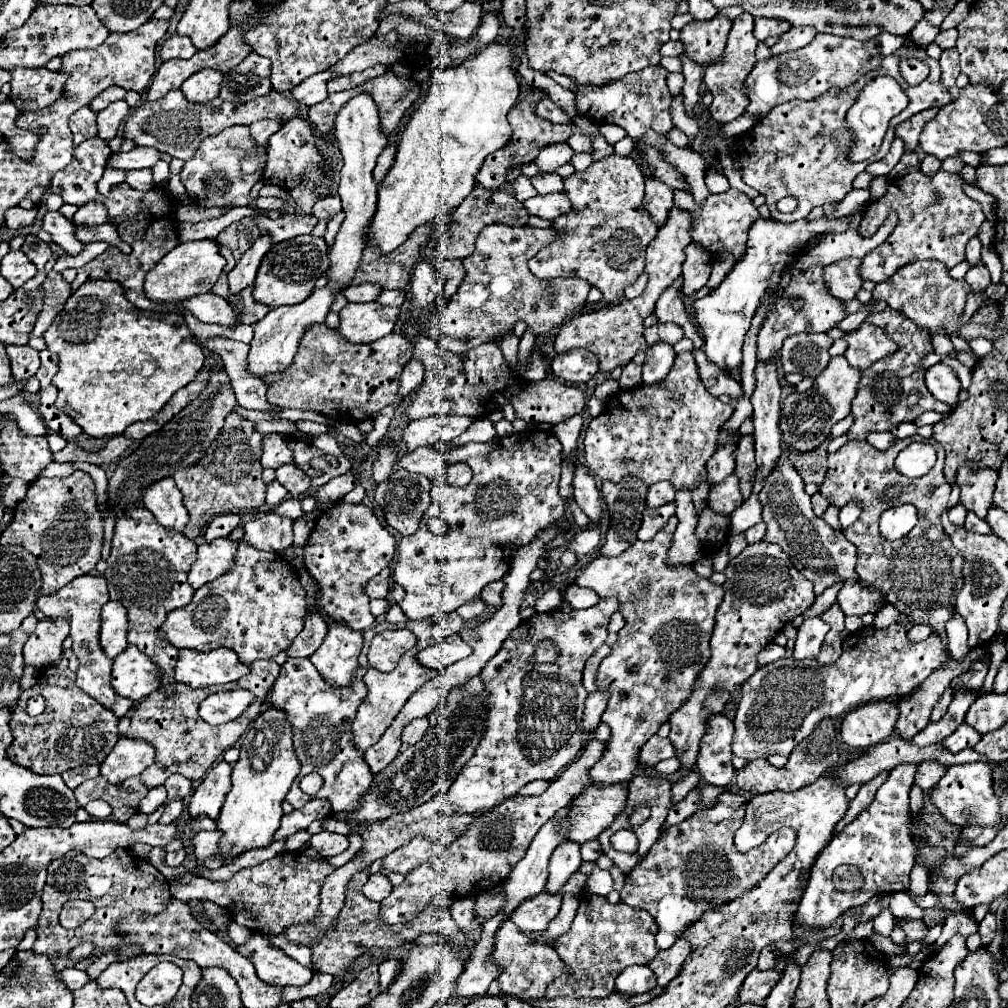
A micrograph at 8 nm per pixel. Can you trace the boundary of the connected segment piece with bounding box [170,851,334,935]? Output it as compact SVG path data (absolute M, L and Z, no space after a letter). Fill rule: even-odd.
M282 851L274 859L268 859L256 867L240 869L230 881L210 881L206 877L194 877L190 883L170 883L174 899L192 901L206 899L220 907L226 907L238 925L264 935L280 935L290 923L310 921L320 905L320 887L324 877L334 867L326 861L312 861L302 851Z

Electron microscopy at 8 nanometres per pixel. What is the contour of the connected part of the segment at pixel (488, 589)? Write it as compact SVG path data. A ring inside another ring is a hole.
M494 581L494 583L490 583L490 585L486 585L484 589L482 589L482 601L484 603L488 603L488 605L494 605L494 607L500 607L500 593L502 593L502 587L504 587L504 583L502 581Z

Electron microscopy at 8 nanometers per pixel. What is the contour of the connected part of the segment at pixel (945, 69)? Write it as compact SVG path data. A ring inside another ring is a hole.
M946 49L946 51L942 51L940 67L942 67L942 85L944 85L946 89L952 89L952 87L956 85L956 77L960 75L958 51L956 51L956 49Z

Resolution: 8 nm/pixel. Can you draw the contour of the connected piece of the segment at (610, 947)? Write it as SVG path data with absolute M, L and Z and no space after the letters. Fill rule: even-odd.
M586 891L584 899L580 901L572 929L554 943L560 959L570 967L578 983L574 987L568 981L554 981L550 989L546 989L546 999L554 999L558 995L608 997L614 991L614 981L624 967L648 965L658 955L658 947L654 943L656 933L658 927L652 915L648 915L646 911L622 903L612 905L606 897ZM566 983L570 985L570 989L566 989Z

